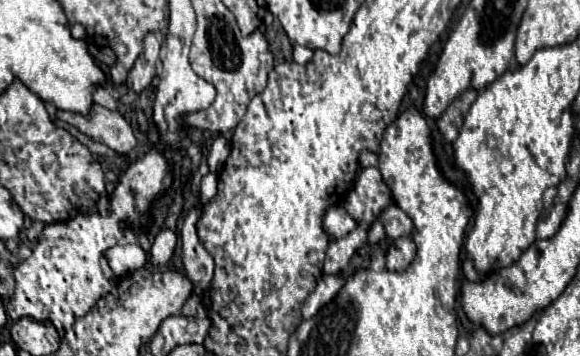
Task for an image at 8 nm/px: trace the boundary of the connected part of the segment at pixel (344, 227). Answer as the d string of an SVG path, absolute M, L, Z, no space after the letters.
M342 206L328 208L324 218L322 218L322 224L324 224L324 230L328 234L332 234L334 238L342 238L342 236L350 234L358 226L358 222Z

